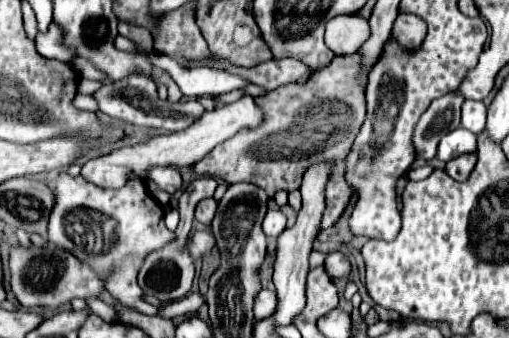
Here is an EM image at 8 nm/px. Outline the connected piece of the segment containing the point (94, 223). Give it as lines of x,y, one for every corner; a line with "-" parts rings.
60,171
58,177
46,181
46,185
54,193
48,241
62,249
70,249
80,261
94,265
94,269
110,271
118,265
118,273
112,273
106,285
108,293
122,307
144,315
156,315
156,307
142,299
144,291
138,287
136,275
144,255
162,249
168,241
174,241
175,235
166,229
162,205
148,195
146,183
138,177
130,177
124,187
106,189
92,185
82,175
72,177
66,171

